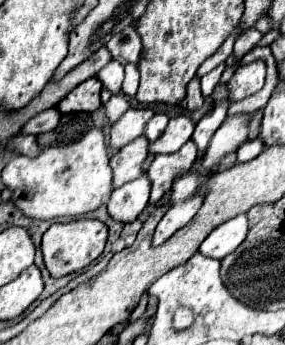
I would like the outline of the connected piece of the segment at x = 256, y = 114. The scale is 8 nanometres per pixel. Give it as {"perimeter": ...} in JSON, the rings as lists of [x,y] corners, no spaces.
{"perimeter":[[[257,109],[257,111],[253,111],[253,113],[251,113],[249,123],[247,123],[247,127],[249,127],[249,137],[247,137],[247,141],[257,139],[259,129],[261,129],[261,115],[263,115],[263,111],[261,111],[261,109]]]}

